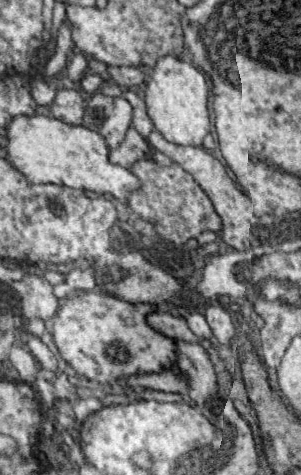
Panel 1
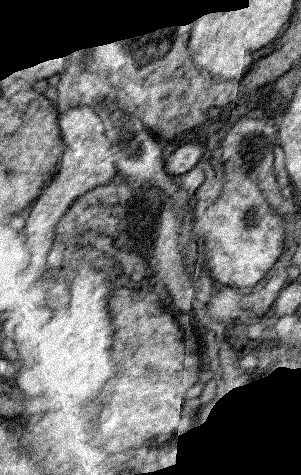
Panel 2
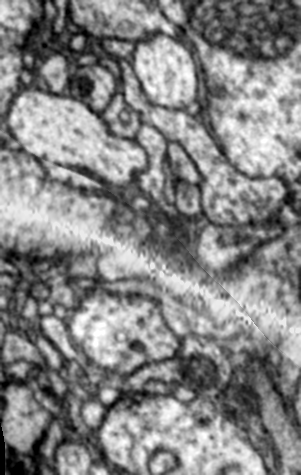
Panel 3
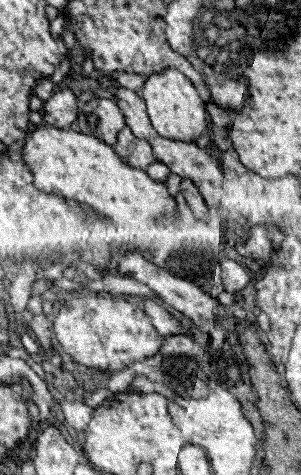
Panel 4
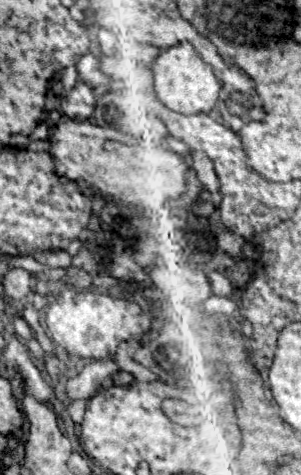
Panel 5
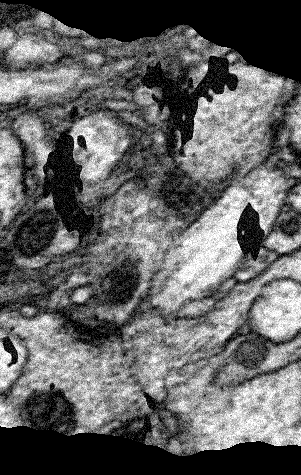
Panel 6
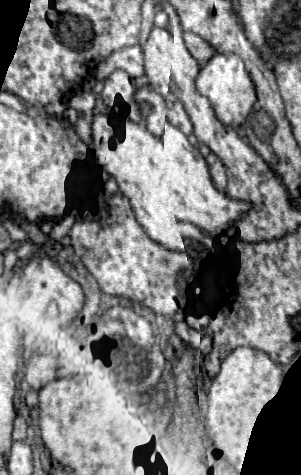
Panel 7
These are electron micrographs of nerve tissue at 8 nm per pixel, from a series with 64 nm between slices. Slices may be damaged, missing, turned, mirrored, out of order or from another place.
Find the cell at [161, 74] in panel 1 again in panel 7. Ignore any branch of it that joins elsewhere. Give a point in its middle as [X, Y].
[224, 82]

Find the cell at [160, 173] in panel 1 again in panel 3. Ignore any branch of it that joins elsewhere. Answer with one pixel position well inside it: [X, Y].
[184, 169]

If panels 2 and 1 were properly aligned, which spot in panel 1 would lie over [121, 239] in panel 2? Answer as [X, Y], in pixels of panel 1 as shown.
[161, 233]

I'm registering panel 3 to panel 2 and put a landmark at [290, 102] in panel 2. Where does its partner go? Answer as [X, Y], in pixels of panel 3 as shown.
[234, 421]

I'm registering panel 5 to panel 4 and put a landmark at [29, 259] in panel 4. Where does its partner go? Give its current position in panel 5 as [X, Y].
[25, 255]

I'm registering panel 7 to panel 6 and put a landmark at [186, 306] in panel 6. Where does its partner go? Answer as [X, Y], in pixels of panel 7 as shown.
[212, 186]

